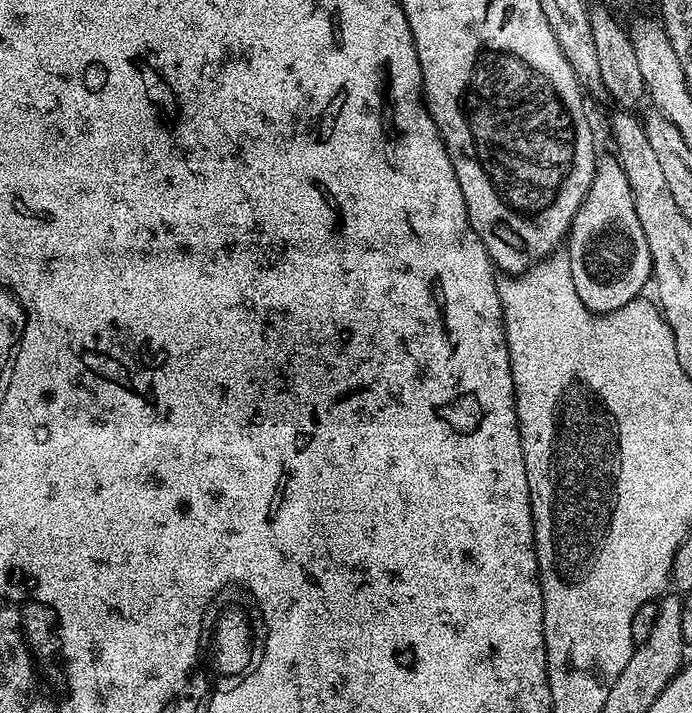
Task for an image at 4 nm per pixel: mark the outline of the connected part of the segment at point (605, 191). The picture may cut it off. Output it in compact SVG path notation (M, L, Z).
M615 155L597 159L594 182L590 182L590 190L578 210L572 223L572 230L566 237L566 255L570 262L570 274L574 278L574 290L578 290L578 298L591 312L603 314L613 312L630 301L637 299L644 287L649 287L652 280L652 258L650 246L646 244L646 234L642 234L642 222L638 222L638 214L634 210L634 198L630 190L630 182L624 173L619 159Z

